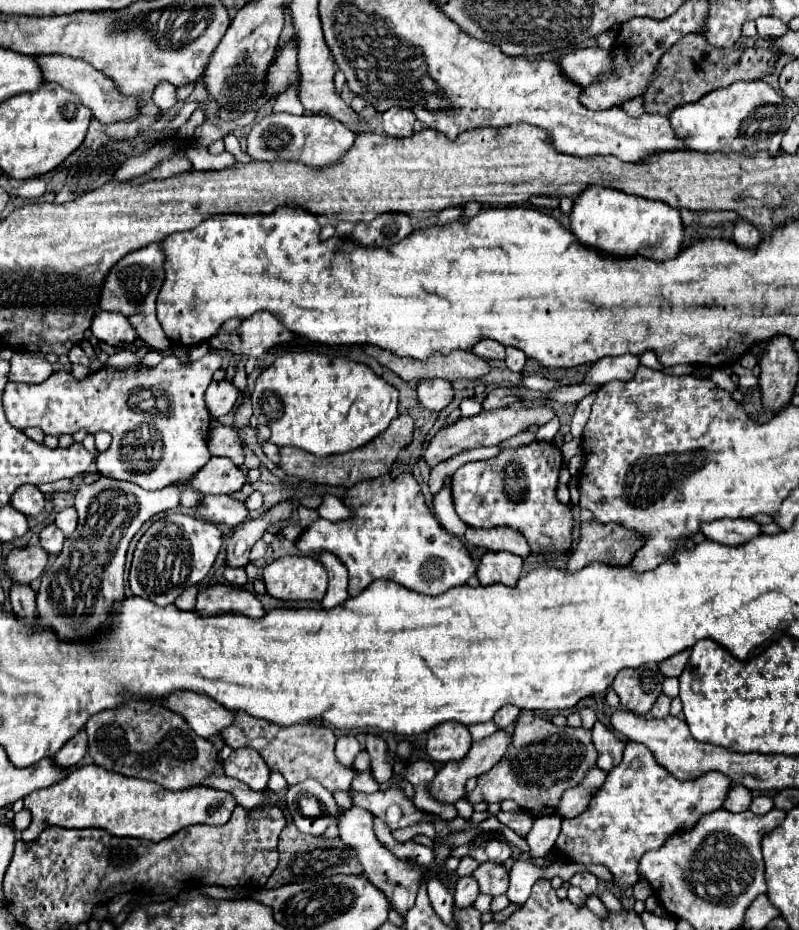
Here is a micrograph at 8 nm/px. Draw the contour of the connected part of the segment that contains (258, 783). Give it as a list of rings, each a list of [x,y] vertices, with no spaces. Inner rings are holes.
[[[236,749],[224,761],[224,773],[228,777],[244,781],[250,789],[256,789],[256,791],[266,789],[270,779],[270,769],[266,767],[264,759],[252,749]]]

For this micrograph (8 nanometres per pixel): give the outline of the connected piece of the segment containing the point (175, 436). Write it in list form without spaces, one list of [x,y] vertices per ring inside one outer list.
[[[210,351],[196,363],[182,363],[178,357],[166,355],[162,363],[152,369],[144,365],[126,369],[104,367],[80,381],[74,379],[70,371],[58,369],[42,383],[8,383],[4,391],[4,413],[8,423],[20,431],[24,431],[26,427],[38,427],[46,435],[56,437],[62,433],[76,433],[80,429],[86,429],[88,433],[108,431],[112,435],[112,443],[108,451],[102,451],[98,455],[98,473],[110,479],[136,483],[142,489],[162,489],[166,485],[186,483],[200,467],[206,465],[210,457],[206,445],[210,415],[204,405],[204,391],[210,385],[214,371],[218,371],[220,367],[220,351]]]

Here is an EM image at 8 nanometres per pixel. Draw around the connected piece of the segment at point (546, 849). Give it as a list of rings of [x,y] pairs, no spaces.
[[[548,815],[548,817],[538,817],[532,831],[526,835],[526,843],[530,847],[530,859],[542,859],[544,855],[550,853],[550,849],[554,849],[556,837],[560,833],[560,823],[562,817],[560,815]]]

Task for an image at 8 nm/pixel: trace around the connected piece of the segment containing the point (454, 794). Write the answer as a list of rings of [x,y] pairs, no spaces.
[[[496,731],[494,735],[474,741],[468,755],[460,761],[446,763],[434,777],[430,791],[442,803],[456,803],[466,795],[466,781],[480,777],[490,771],[506,753],[512,735],[506,731]]]

